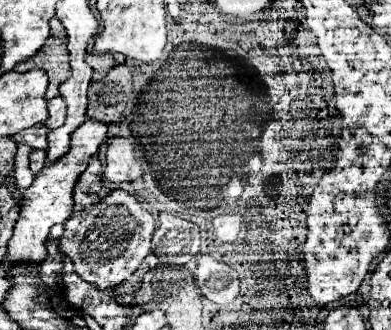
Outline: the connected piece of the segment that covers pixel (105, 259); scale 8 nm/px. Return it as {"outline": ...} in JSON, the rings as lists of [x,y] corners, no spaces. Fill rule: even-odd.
{"outline":[[[115,189],[91,207],[91,211],[71,215],[65,221],[65,233],[59,241],[59,249],[75,263],[75,271],[81,279],[97,285],[99,289],[113,289],[123,283],[151,251],[151,235],[155,229],[153,215],[127,191]]]}

